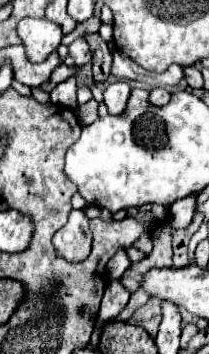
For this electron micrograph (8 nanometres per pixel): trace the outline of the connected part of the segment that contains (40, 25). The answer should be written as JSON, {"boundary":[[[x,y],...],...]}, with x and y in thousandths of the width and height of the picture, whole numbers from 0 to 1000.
{"boundary":[[[100,54],[81,71],[91,110],[129,144],[129,167],[158,178],[215,172],[292,121],[292,82],[225,54]]]}

